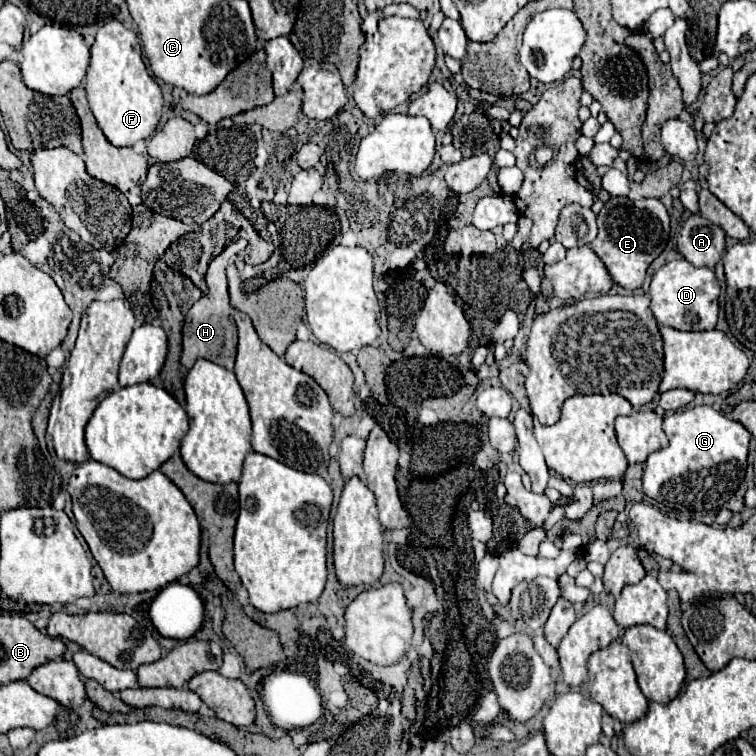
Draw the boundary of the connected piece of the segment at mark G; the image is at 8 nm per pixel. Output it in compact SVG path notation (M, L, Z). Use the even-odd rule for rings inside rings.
M693 406L671 412L663 420L663 430L669 438L669 446L647 456L643 492L659 504L675 510L721 510L745 478L751 440L749 430L711 406Z

